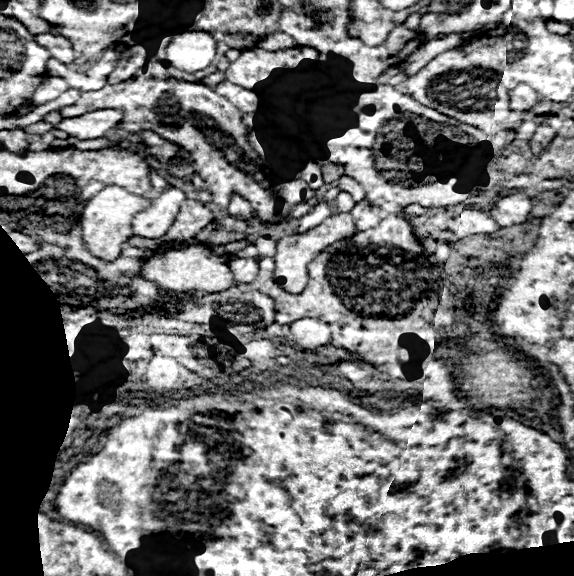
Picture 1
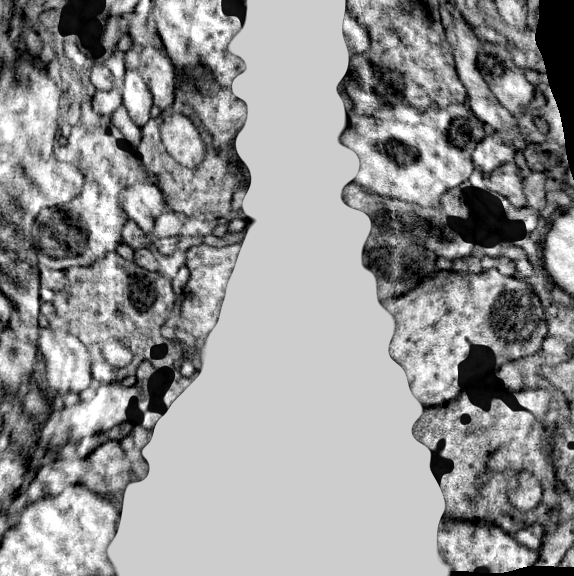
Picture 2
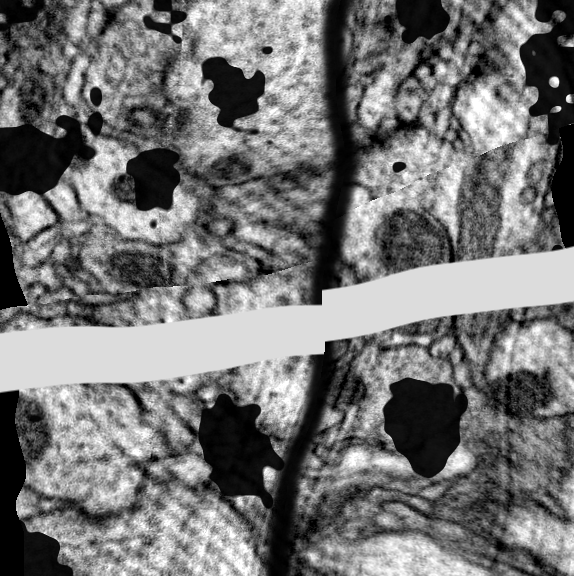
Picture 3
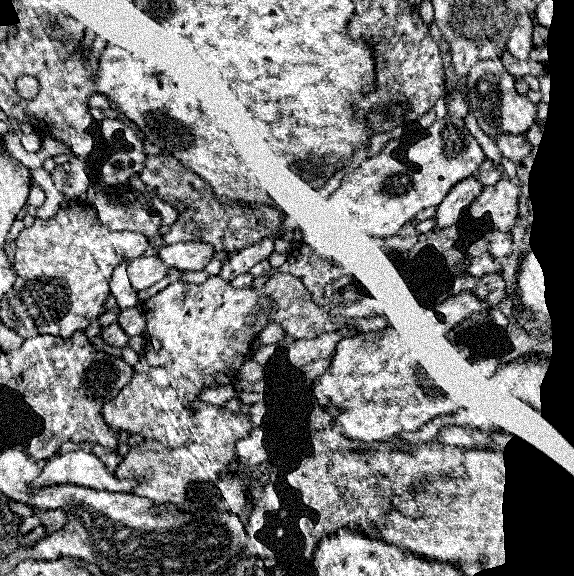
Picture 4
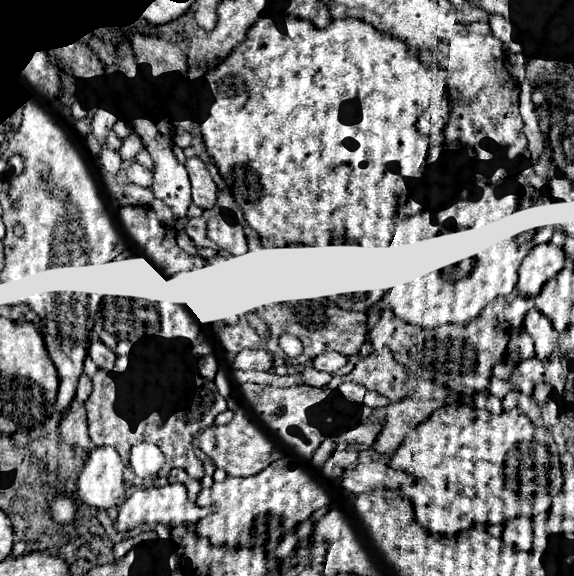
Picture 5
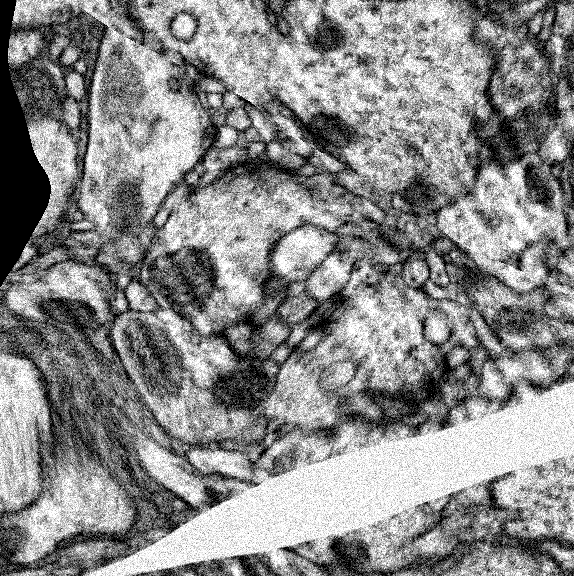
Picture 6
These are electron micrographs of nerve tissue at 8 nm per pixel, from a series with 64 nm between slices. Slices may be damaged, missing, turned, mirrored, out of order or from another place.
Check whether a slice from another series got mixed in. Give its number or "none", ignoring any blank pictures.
1

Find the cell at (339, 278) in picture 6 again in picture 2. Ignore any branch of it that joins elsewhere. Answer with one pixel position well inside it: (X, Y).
(168, 224)

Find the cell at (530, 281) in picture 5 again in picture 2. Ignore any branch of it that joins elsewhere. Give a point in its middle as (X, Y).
(494, 150)

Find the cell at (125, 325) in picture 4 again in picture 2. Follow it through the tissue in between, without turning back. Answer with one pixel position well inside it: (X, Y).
(166, 247)

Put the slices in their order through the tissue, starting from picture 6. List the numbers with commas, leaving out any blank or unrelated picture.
6, 4, 3, 5, 2

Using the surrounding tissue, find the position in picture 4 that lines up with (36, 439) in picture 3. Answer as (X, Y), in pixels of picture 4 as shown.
(425, 379)

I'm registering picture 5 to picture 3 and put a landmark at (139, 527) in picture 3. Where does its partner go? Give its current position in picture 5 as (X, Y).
(410, 539)

